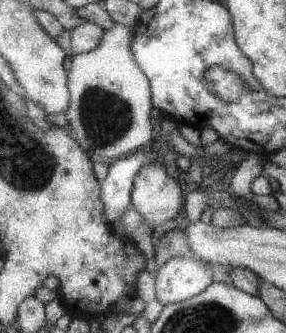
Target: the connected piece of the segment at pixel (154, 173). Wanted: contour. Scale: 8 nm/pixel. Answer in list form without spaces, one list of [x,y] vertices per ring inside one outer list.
[[[151,162],[133,179],[130,205],[142,217],[141,226],[151,232],[177,217],[181,208],[181,190],[173,176],[167,176],[165,165]]]

